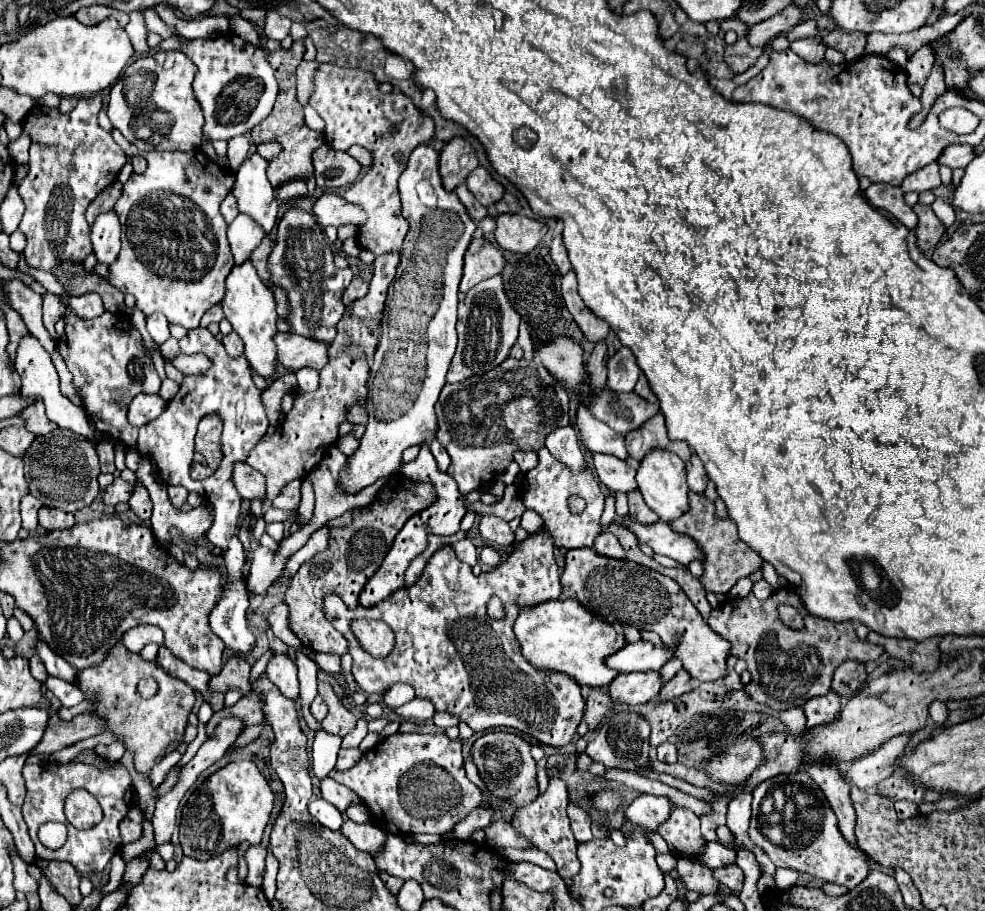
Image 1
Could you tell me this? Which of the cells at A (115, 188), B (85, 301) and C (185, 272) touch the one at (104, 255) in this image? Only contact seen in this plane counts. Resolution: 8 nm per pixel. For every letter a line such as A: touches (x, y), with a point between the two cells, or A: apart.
A: touches (101, 213)
B: apart
C: touches (119, 235)

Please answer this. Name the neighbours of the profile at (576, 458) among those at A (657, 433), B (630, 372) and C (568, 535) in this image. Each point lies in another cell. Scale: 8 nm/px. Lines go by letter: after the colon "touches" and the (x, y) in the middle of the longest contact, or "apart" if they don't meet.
A: apart
B: apart
C: touches (562, 464)

